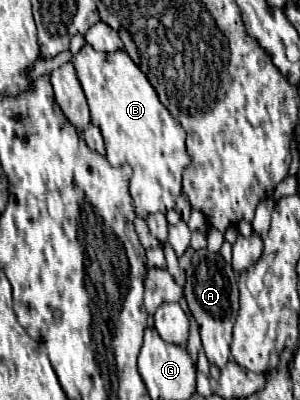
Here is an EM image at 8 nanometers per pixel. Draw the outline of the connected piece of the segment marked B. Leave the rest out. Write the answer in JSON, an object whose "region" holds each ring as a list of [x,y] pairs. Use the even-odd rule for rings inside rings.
{"region":[[[83,45],[71,63],[89,103],[91,123],[103,133],[109,163],[113,167],[127,163],[133,169],[129,191],[135,207],[139,207],[139,217],[147,219],[155,211],[167,213],[173,209],[181,195],[183,167],[189,163],[183,127],[171,119],[171,113],[159,103],[147,77],[125,51],[99,53],[91,45]]]}

